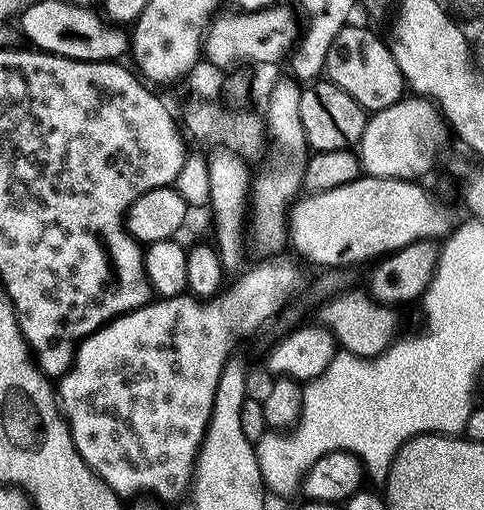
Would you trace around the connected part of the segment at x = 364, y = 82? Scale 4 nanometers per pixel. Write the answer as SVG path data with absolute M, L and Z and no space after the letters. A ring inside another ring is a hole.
M347 24L332 42L327 54L325 77L352 96L367 112L383 110L401 102L408 87L387 39L377 38L366 26L354 25Z

